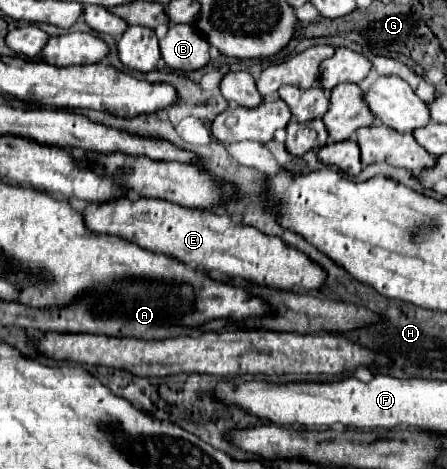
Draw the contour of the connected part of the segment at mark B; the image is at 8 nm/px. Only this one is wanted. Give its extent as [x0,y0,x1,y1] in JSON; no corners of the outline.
[160,24,210,72]

